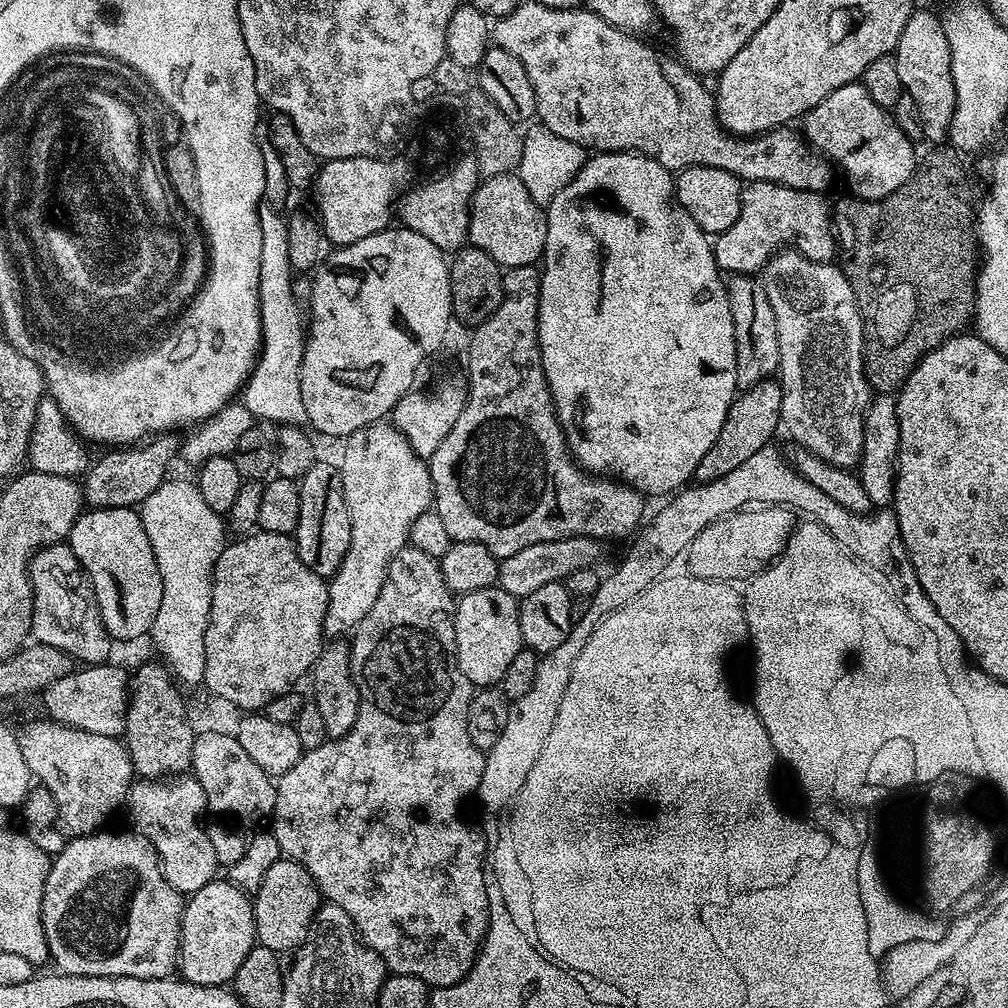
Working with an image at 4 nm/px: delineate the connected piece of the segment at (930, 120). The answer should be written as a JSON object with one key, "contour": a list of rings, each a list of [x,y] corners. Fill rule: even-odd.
{"contour":[[[923,10],[913,12],[906,26],[902,26],[902,38],[898,38],[894,55],[904,91],[914,98],[920,125],[924,127],[923,139],[947,141],[956,109],[956,95],[954,74],[950,70],[950,42],[941,17]]]}

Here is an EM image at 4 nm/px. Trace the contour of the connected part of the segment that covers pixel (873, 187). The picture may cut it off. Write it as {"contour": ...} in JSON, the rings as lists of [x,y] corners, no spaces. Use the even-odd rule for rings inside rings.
{"contour":[[[863,83],[847,84],[834,94],[822,98],[818,106],[808,111],[803,117],[802,135],[817,153],[826,154],[829,161],[844,167],[844,176],[852,187],[851,195],[862,200],[881,200],[886,194],[894,194],[898,186],[907,182],[916,170],[918,155],[914,149],[914,141],[898,126],[895,115],[889,109],[878,106],[870,94],[866,94]]]}

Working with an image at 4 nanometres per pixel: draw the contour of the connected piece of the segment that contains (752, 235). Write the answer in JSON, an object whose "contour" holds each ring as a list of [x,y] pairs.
{"contour":[[[753,180],[745,183],[740,194],[740,213],[738,214],[738,218],[734,218],[734,226],[730,226],[726,231],[719,233],[719,235],[715,237],[714,251],[716,253],[716,264],[728,274],[756,274],[763,269],[771,256],[775,256],[776,253],[781,251],[785,246],[791,246],[795,251],[802,253],[802,255],[806,258],[810,258],[814,262],[827,264],[835,261],[838,256],[838,245],[834,231],[834,216],[830,211],[830,204],[827,204],[824,199],[825,197],[819,192],[807,192],[801,188],[791,188],[785,184],[775,184],[774,182],[766,182],[765,180]]]}

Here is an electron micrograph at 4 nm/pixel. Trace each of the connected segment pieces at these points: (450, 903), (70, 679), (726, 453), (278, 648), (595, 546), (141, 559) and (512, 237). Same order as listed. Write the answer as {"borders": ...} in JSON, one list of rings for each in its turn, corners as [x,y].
{"borders":[[[[413,546],[400,548],[398,554],[394,554],[394,558],[388,564],[388,573],[384,579],[382,594],[378,594],[378,602],[374,602],[374,606],[370,606],[370,614],[366,614],[366,618],[360,620],[360,623],[356,625],[350,636],[350,647],[352,650],[352,653],[350,654],[350,670],[352,671],[352,677],[354,678],[354,686],[358,686],[358,698],[360,699],[358,718],[350,731],[342,738],[338,738],[337,740],[327,739],[322,746],[307,749],[297,764],[290,766],[290,770],[286,770],[286,774],[282,774],[278,777],[275,781],[276,801],[272,807],[272,814],[270,817],[270,823],[272,823],[270,824],[270,830],[278,838],[278,846],[280,847],[281,853],[283,853],[287,859],[301,864],[301,866],[309,872],[314,878],[317,888],[320,890],[321,897],[323,897],[327,903],[333,904],[334,906],[342,906],[342,910],[346,910],[346,914],[350,914],[350,918],[356,924],[356,931],[359,932],[360,939],[384,959],[385,969],[392,974],[414,975],[436,990],[443,990],[458,984],[463,976],[472,969],[472,963],[474,963],[476,955],[480,952],[480,944],[484,940],[484,935],[488,933],[488,897],[490,895],[490,888],[488,889],[487,886],[484,885],[484,876],[486,880],[486,857],[490,852],[489,841],[484,841],[483,834],[480,833],[478,829],[471,828],[471,826],[460,817],[460,807],[462,807],[471,796],[473,799],[473,797],[477,795],[480,783],[482,782],[485,753],[478,746],[474,746],[474,742],[470,742],[470,734],[468,733],[468,727],[466,726],[468,703],[472,700],[474,685],[466,678],[466,674],[462,674],[462,670],[456,661],[456,639],[454,638],[455,617],[456,600],[454,599],[453,593],[448,591],[446,582],[442,578],[438,560],[430,554],[423,553],[422,550]]],[[[113,662],[77,667],[68,675],[58,678],[42,692],[44,708],[51,719],[71,728],[90,730],[90,734],[106,734],[117,738],[125,735],[124,719],[128,713],[126,689],[130,676]]],[[[769,378],[754,387],[739,393],[727,411],[721,433],[714,445],[702,456],[702,461],[695,467],[693,479],[697,483],[716,481],[725,474],[730,474],[737,466],[745,464],[746,459],[758,450],[767,447],[776,428],[779,429],[781,412],[781,388],[779,381]]],[[[252,530],[241,540],[225,543],[222,554],[212,571],[212,601],[210,602],[210,618],[206,626],[206,674],[203,687],[209,688],[213,697],[220,697],[241,710],[264,710],[272,699],[279,695],[293,691],[299,680],[309,675],[312,663],[320,656],[320,649],[324,647],[326,638],[324,635],[324,619],[328,609],[328,586],[325,577],[314,574],[306,562],[296,553],[296,542],[291,535],[283,536],[277,532],[265,532]]],[[[571,536],[566,539],[554,539],[550,542],[534,543],[518,550],[517,554],[500,560],[498,586],[517,600],[524,599],[541,586],[561,583],[575,570],[590,568],[598,564],[605,548],[601,541],[592,536]]],[[[135,507],[92,508],[81,511],[66,543],[72,547],[78,562],[88,573],[94,598],[98,602],[100,617],[113,641],[136,640],[139,636],[147,637],[152,631],[158,606],[162,606],[162,574],[158,574],[158,562],[154,558],[150,538],[146,538],[146,530],[140,521],[139,511]]],[[[510,172],[498,174],[481,179],[479,186],[476,187],[468,223],[468,244],[478,250],[486,250],[486,254],[490,254],[490,258],[494,258],[494,262],[498,262],[501,269],[530,266],[536,264],[544,255],[547,225],[545,209],[538,202],[534,202],[534,198],[530,198],[530,190],[526,190],[519,175]]]]}

